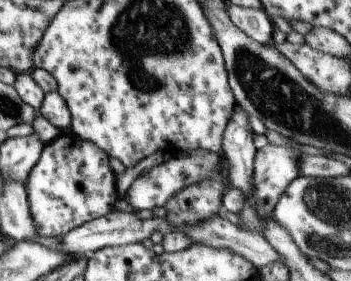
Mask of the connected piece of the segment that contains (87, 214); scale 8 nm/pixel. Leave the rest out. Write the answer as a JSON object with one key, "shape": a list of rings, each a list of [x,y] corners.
{"shape":[[[64,131],[54,132],[48,137],[41,151],[41,158],[33,166],[25,184],[29,210],[31,210],[31,218],[35,222],[37,232],[41,234],[41,237],[62,237],[86,222],[115,211],[115,202],[119,200],[115,182],[117,182],[117,174],[111,168],[109,154],[105,150],[101,150],[95,143],[83,140],[75,134]]]}

